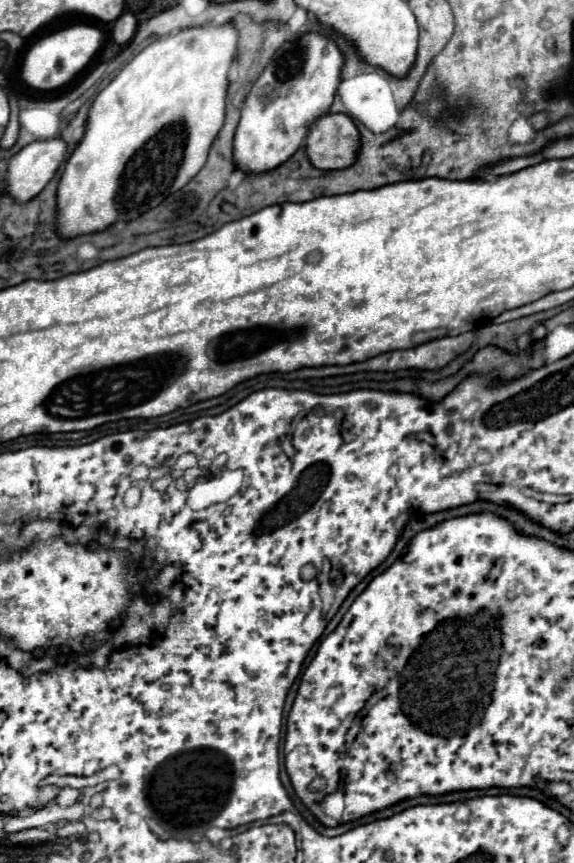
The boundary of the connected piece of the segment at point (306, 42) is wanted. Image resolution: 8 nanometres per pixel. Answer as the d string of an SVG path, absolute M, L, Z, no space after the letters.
M306 33L284 43L254 83L234 135L234 165L246 175L260 175L288 161L306 137L306 125L326 113L340 83L342 53L320 33Z

